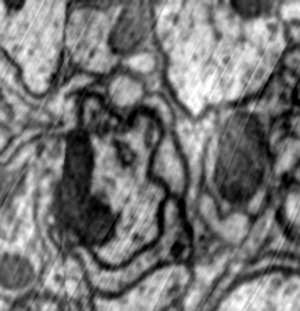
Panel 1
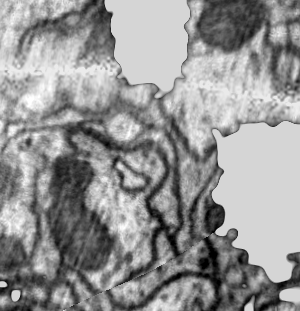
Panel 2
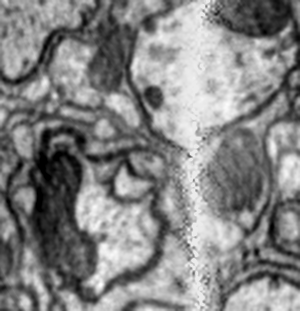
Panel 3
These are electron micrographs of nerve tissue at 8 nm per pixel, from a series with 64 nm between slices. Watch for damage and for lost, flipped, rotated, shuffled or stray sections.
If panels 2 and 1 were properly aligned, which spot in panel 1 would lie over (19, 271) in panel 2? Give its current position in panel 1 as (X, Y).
(28, 288)

